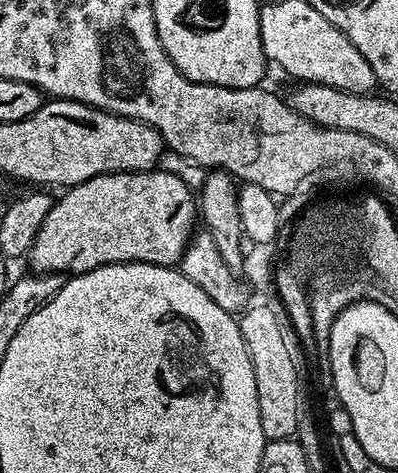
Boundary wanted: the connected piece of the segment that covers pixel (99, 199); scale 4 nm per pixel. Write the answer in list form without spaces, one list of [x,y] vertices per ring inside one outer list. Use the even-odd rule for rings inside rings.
[[[161,168],[139,170],[137,174],[134,172],[122,172],[121,174],[94,176],[82,184],[67,187],[61,194],[64,195],[61,198],[57,197],[53,201],[50,212],[46,212],[46,220],[42,220],[42,228],[38,228],[38,236],[34,240],[31,250],[26,255],[27,261],[32,261],[31,269],[41,274],[58,273],[65,276],[85,274],[86,271],[93,270],[99,266],[109,266],[119,262],[149,262],[155,266],[175,267],[179,263],[181,256],[183,256],[185,248],[188,247],[188,243],[191,242],[193,233],[198,226],[198,202],[194,197],[194,190],[180,180],[178,176],[172,175]]]

